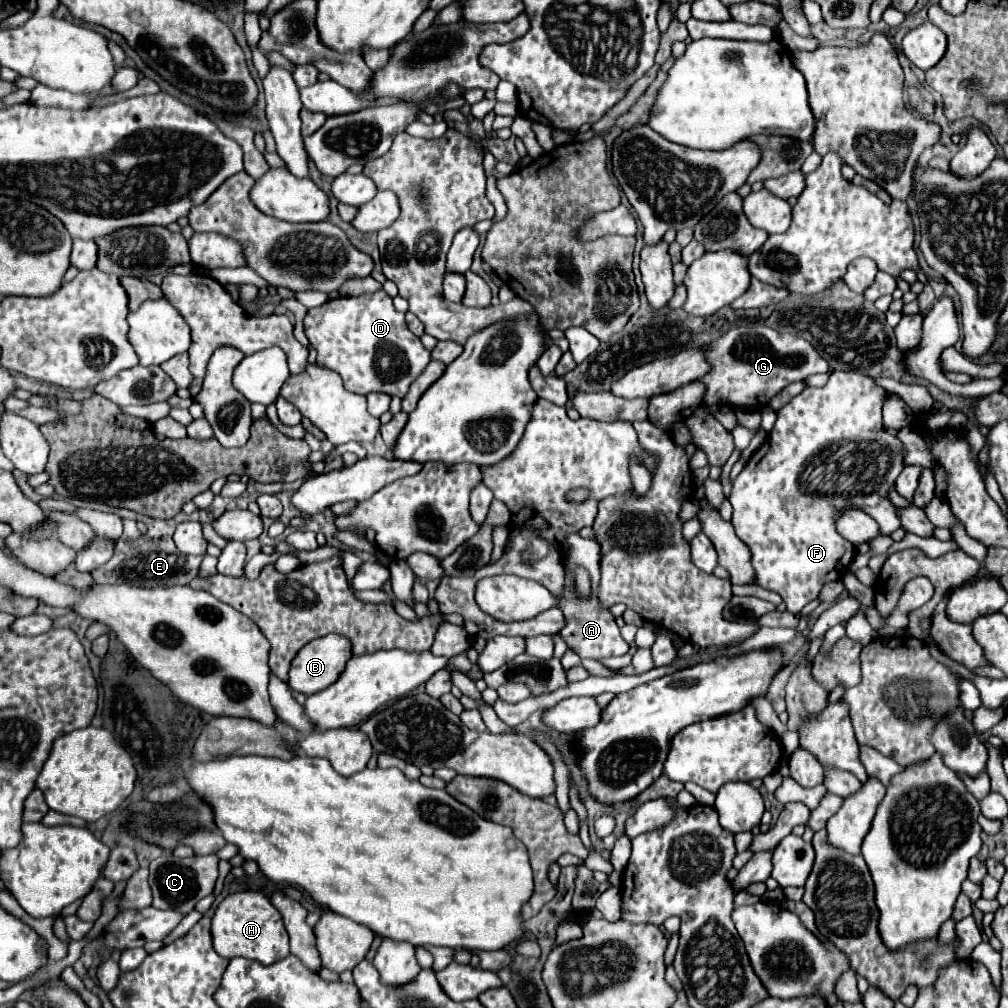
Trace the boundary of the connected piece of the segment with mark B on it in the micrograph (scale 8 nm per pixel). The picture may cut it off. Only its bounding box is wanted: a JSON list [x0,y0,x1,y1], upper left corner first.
[288,633,350,695]

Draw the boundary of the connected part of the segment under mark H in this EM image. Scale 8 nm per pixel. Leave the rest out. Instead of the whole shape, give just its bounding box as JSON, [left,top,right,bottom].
[212,891,288,965]

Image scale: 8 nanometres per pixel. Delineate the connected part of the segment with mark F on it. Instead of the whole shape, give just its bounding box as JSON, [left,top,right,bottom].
[730,371,904,613]

